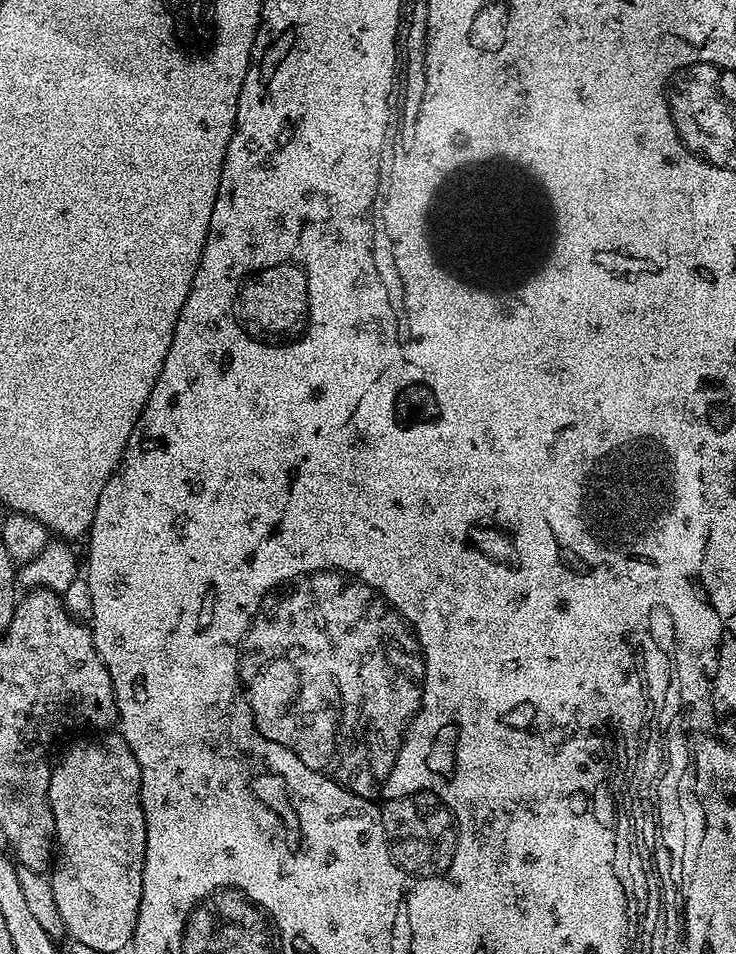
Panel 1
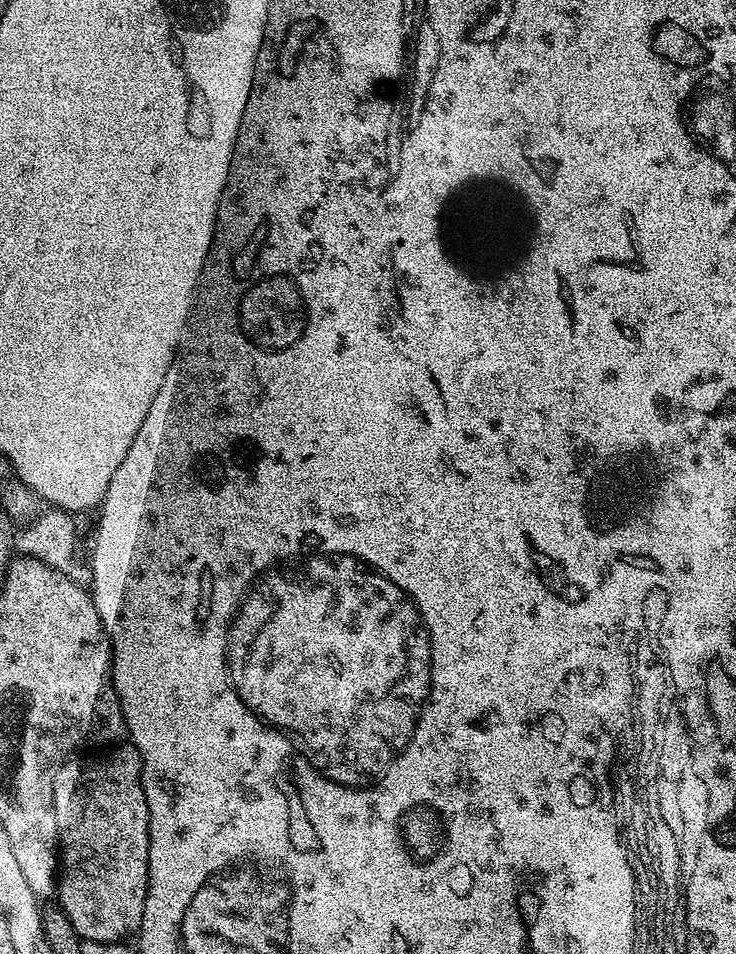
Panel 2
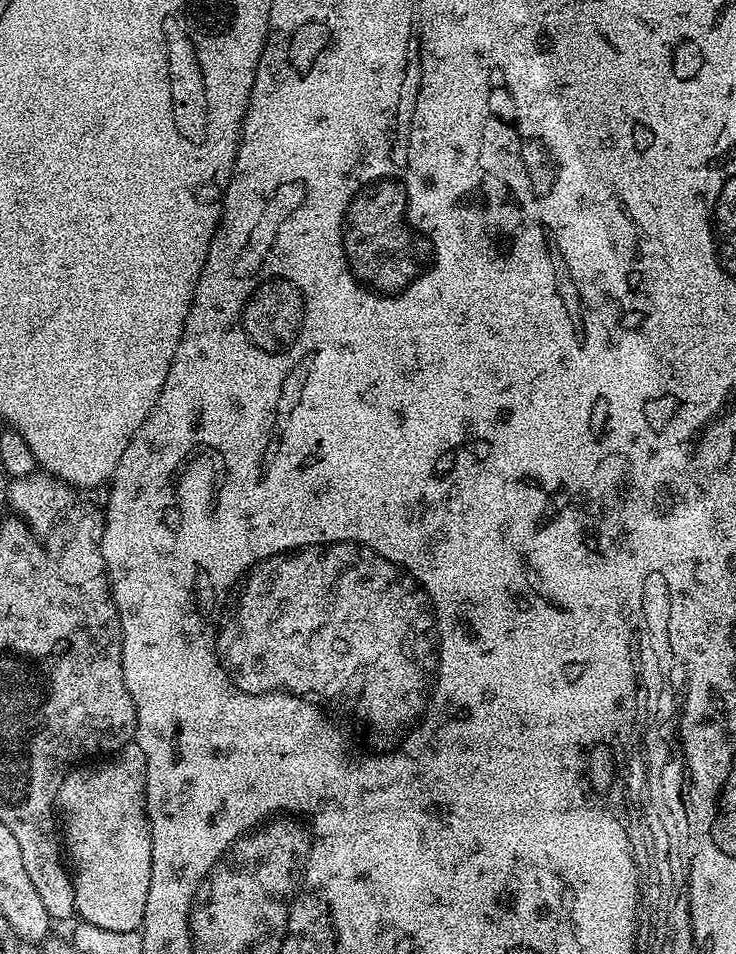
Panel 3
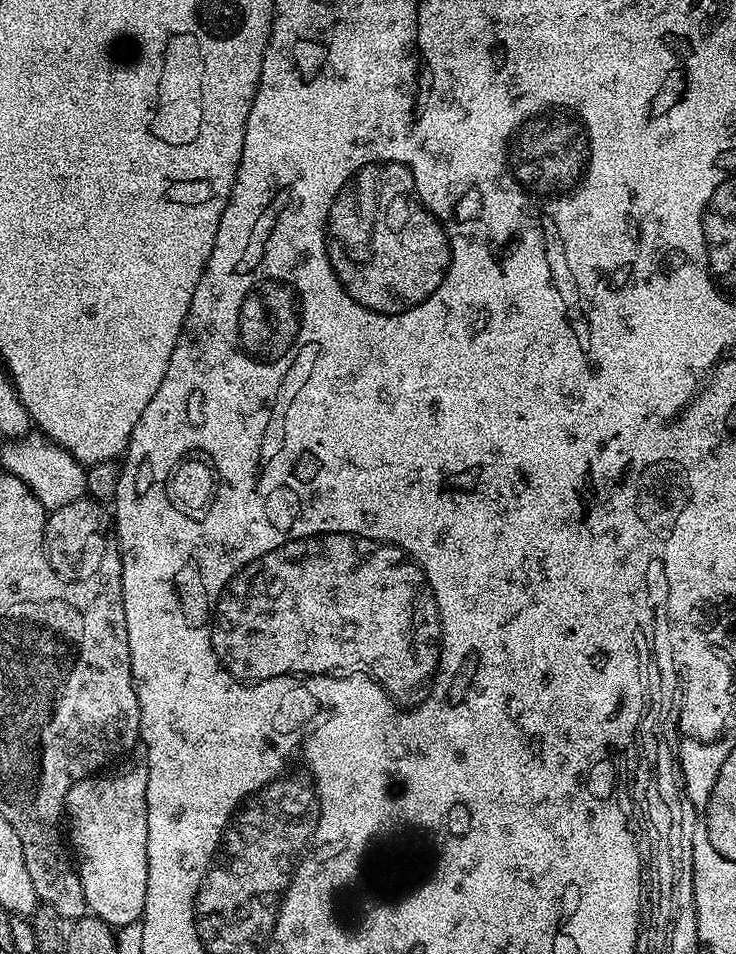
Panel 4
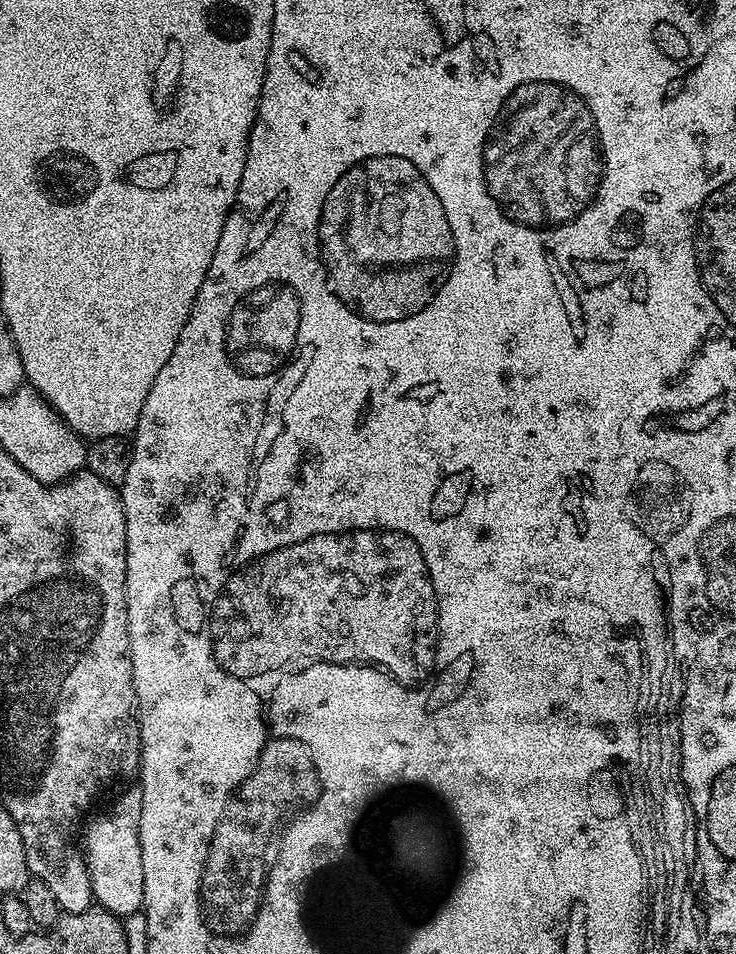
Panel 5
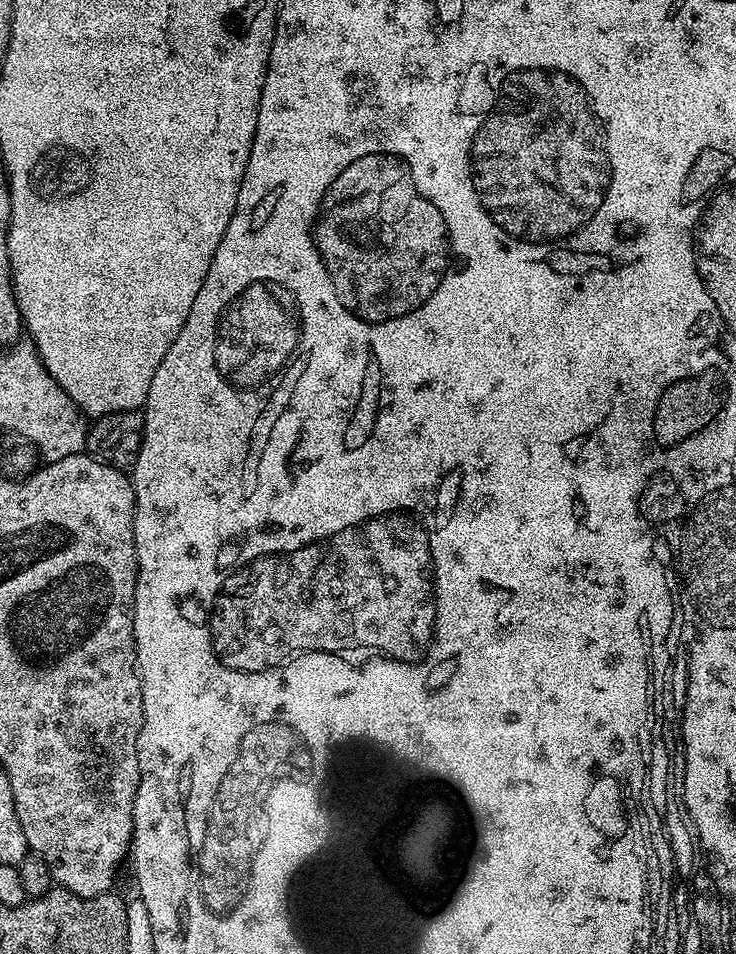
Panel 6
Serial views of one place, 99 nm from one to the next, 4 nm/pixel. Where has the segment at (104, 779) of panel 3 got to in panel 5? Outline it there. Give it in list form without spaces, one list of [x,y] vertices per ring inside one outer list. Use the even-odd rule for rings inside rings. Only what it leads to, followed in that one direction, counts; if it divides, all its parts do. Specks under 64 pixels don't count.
[[[132,789],[113,806],[112,812],[96,816],[82,832],[82,851],[88,862],[95,903],[115,916],[131,916],[144,902],[142,846],[140,845],[140,790]]]

